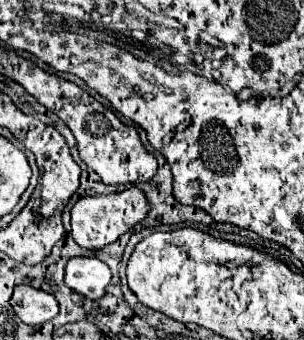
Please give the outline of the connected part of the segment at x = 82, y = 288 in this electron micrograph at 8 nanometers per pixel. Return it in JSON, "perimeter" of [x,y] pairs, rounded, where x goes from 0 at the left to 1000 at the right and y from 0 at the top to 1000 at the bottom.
{"perimeter":[[[240,756],[220,768],[214,838],[286,879],[339,874],[359,832],[365,797],[339,768],[313,756]]]}

